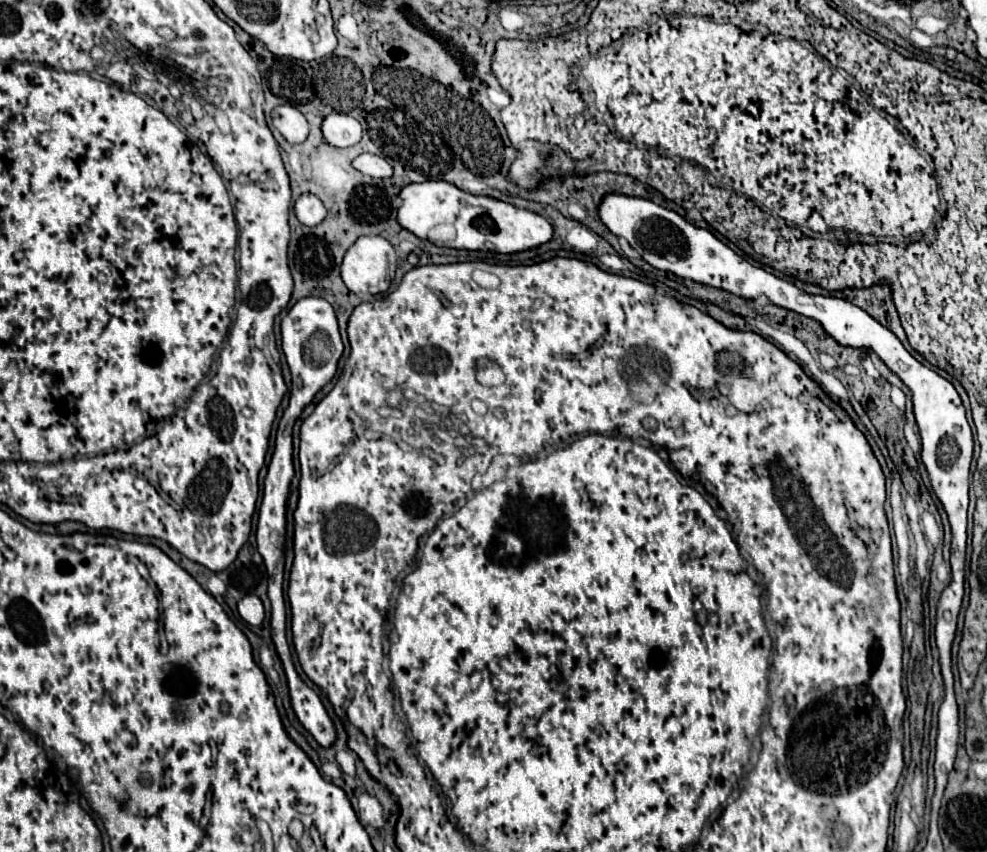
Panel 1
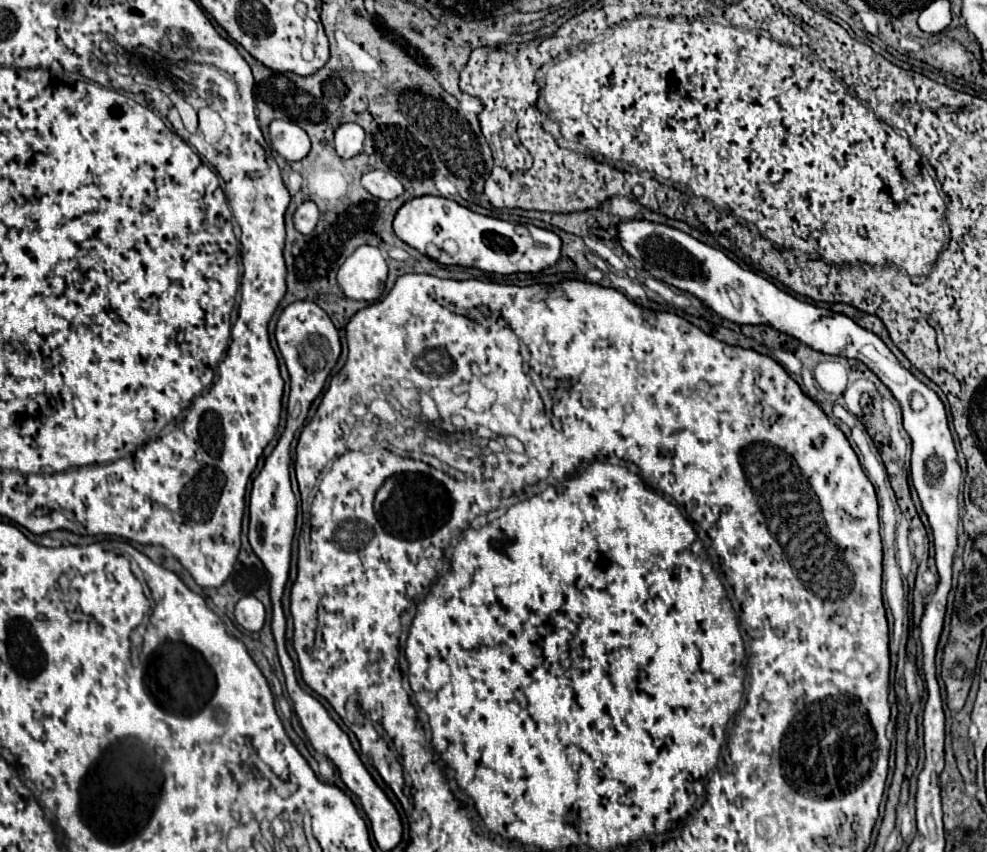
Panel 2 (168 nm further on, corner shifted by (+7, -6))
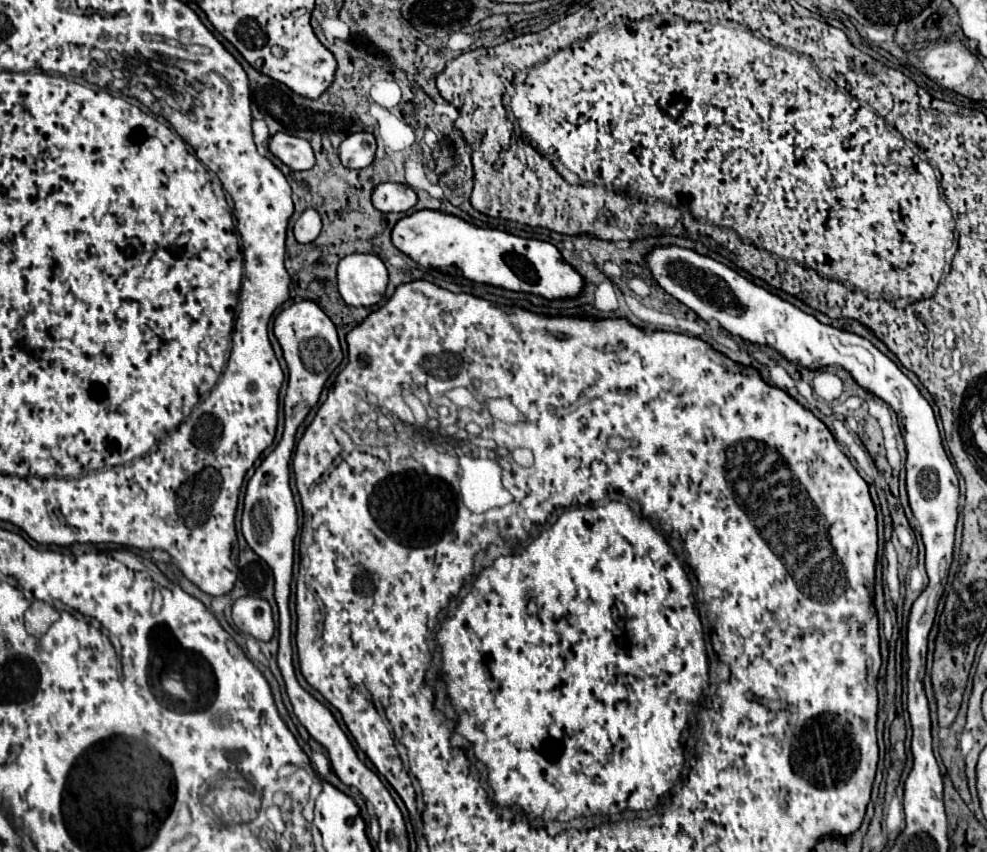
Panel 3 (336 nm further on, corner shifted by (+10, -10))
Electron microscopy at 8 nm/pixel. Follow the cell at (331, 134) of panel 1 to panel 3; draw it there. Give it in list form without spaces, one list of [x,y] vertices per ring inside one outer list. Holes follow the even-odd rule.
[[[353,133],[339,145],[339,159],[345,167],[363,169],[375,157],[375,137],[371,133]]]

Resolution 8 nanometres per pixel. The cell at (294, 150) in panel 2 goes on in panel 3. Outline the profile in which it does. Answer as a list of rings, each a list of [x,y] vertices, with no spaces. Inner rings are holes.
[[[275,133],[269,141],[269,151],[293,171],[305,171],[315,165],[311,145],[305,139],[289,133]]]

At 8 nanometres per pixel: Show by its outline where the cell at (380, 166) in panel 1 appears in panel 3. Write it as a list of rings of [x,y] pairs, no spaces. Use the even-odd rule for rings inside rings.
[[[379,183],[373,193],[371,193],[371,201],[375,205],[375,209],[383,211],[383,213],[401,213],[411,209],[417,203],[417,195],[409,185],[403,183]]]

